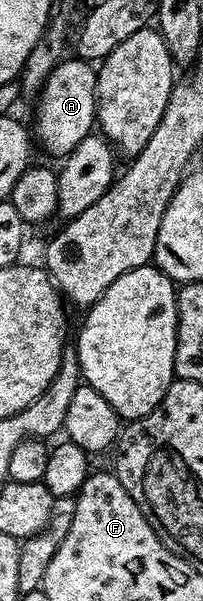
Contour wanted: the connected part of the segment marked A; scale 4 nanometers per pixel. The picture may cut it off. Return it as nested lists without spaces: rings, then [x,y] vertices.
[[[64,58],[59,65],[57,65],[56,69],[49,75],[48,80],[45,82],[44,87],[41,89],[38,95],[38,99],[35,101],[36,105],[36,132],[34,128],[34,136],[37,141],[40,140],[44,143],[44,148],[48,152],[53,152],[57,158],[63,158],[68,155],[69,152],[74,150],[74,146],[78,146],[78,142],[82,142],[82,138],[86,138],[94,128],[96,124],[96,73],[97,69],[93,67],[91,63],[87,60],[79,59],[79,58]]]

